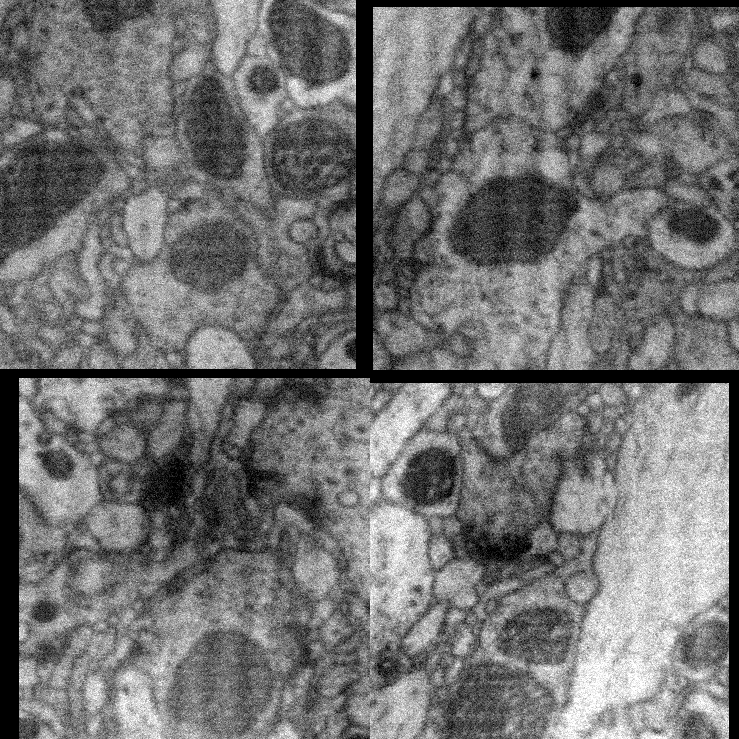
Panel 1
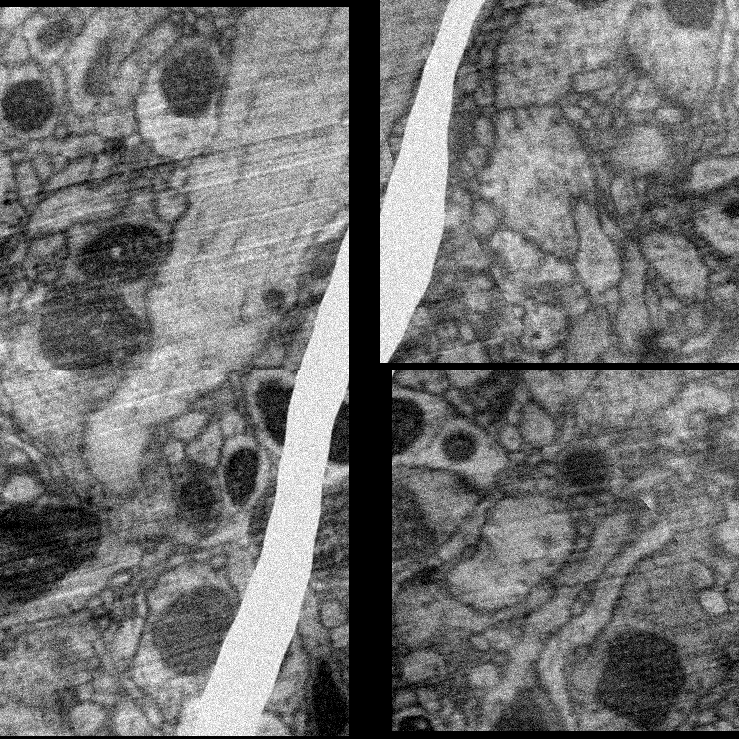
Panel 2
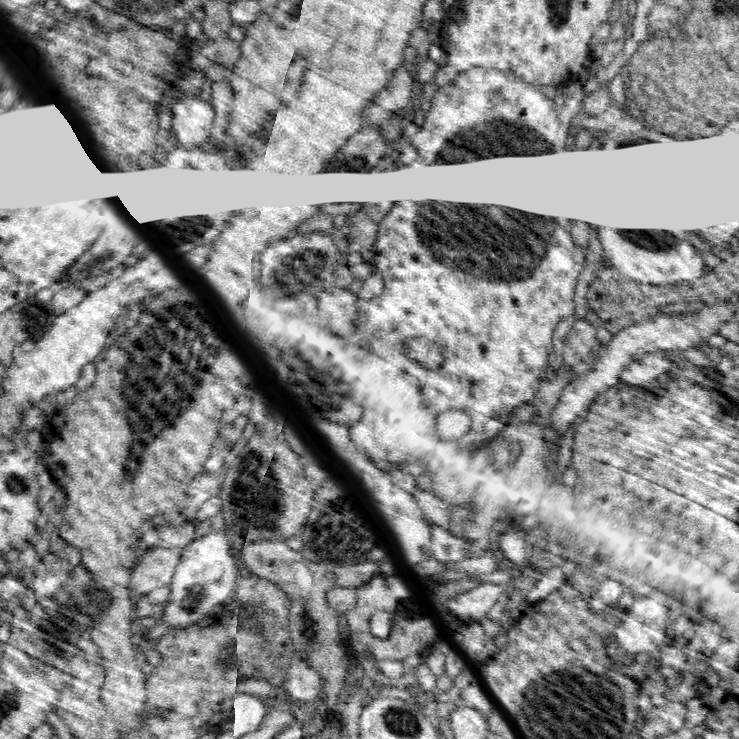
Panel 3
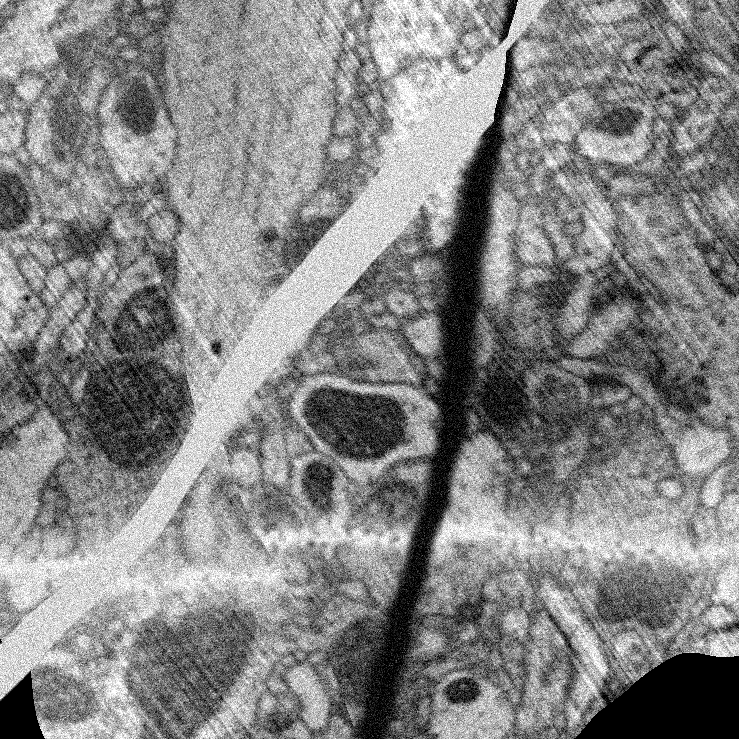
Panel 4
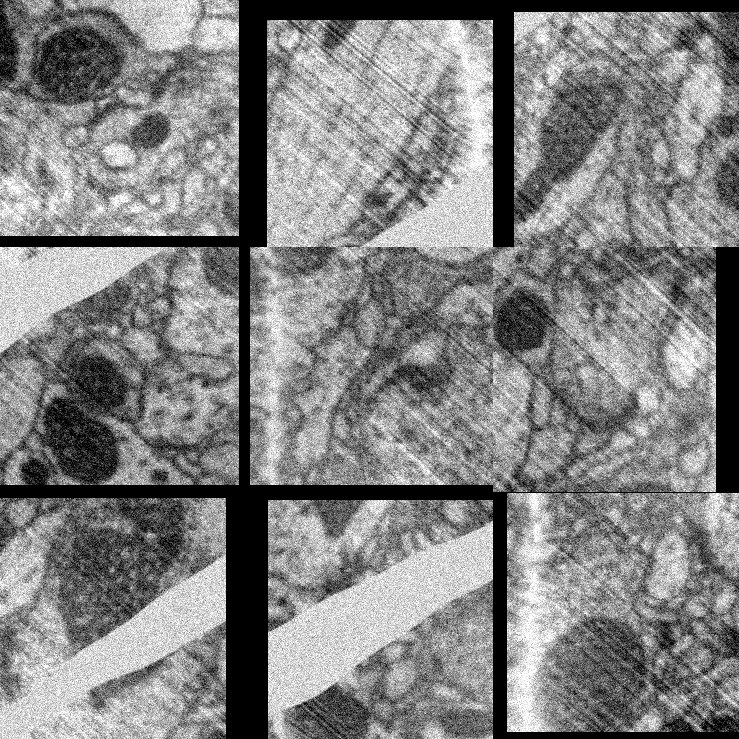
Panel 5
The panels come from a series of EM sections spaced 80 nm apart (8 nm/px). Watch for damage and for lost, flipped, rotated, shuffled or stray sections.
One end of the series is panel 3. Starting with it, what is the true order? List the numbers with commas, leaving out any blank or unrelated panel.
3, 5, 1, 4, 2

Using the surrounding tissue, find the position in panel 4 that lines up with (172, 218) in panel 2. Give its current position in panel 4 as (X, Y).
(165, 235)

